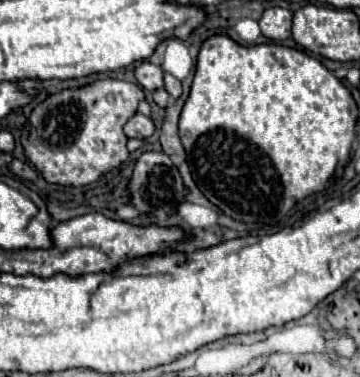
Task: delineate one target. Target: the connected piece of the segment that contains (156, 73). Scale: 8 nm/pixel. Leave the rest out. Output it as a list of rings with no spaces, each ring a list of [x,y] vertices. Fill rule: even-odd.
[[[147,60],[141,62],[135,68],[135,78],[149,92],[153,92],[157,88],[163,88],[163,68],[161,66],[155,66],[155,64],[147,62]]]

